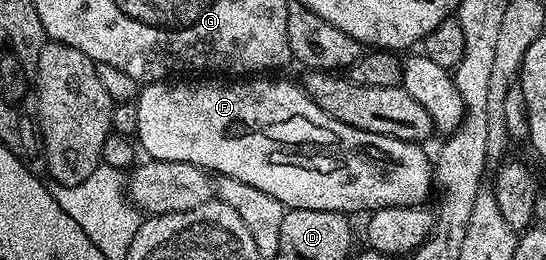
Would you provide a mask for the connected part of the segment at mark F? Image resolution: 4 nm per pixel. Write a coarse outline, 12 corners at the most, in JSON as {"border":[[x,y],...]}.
{"border":[[299,82],[139,88],[148,159],[291,209],[419,207],[418,143]]}

